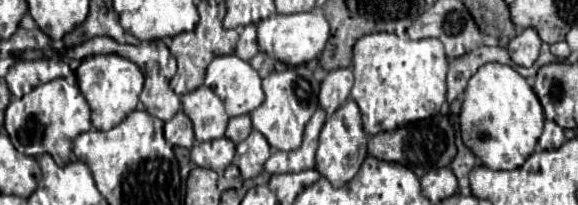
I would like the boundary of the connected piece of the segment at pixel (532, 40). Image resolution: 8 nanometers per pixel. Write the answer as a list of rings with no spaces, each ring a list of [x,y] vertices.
[[[523,29],[521,35],[517,35],[515,39],[509,41],[507,51],[509,51],[515,65],[531,67],[539,57],[539,47],[541,47],[541,39],[539,39],[537,31],[535,29]]]

